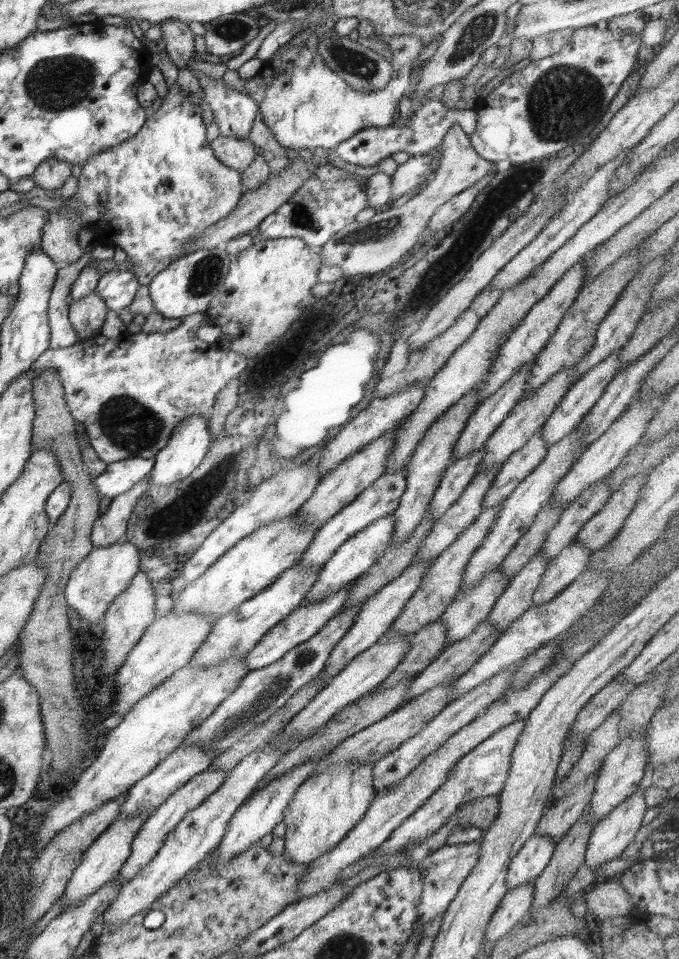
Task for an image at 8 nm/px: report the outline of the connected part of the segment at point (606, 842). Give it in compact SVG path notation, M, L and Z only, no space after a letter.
M637 789L594 825L585 852L585 863L592 871L608 860L620 857L628 844L632 844L639 828L643 826L644 814L648 810L643 794Z

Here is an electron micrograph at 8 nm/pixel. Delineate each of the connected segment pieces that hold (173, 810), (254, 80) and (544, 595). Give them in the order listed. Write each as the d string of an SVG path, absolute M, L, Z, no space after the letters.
M208 768L204 772L197 774L192 780L189 780L182 788L172 793L158 808L152 812L150 818L144 821L140 828L140 832L136 834L131 842L131 853L128 860L124 863L124 866L119 870L117 878L128 882L132 880L142 868L144 868L155 856L156 853L162 848L166 836L168 833L174 831L174 828L178 826L178 823L184 819L184 816L190 810L198 808L204 803L208 796L218 790L218 787L224 782L228 772L221 768Z
M374 34L375 40L382 40L390 46L394 74L388 84L380 91L358 92L350 88L350 85L339 80L337 74L325 63L320 53L314 48L305 46L292 46L285 51L276 53L271 59L264 62L262 70L256 73L251 79L242 80L233 70L228 69L223 76L226 86L233 88L236 92L248 94L259 106L259 113L262 120L272 129L276 140L284 147L296 152L304 148L314 151L315 148L335 149L341 142L348 140L358 131L370 127L388 127L394 124L393 117L400 98L408 94L415 86L418 68L412 68L410 62L416 60L426 44L420 40L419 36L404 35L393 36L392 38L381 38Z
M577 537L558 556L555 556L546 567L540 584L533 594L535 606L544 604L560 594L572 584L580 574L587 570L592 552Z

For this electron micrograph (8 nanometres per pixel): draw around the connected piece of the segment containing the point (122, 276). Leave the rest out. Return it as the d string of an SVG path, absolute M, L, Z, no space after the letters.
M112 271L100 277L95 293L114 312L123 312L134 300L140 282L130 271Z

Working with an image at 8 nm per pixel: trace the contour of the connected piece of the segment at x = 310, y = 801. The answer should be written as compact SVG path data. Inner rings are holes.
M354 761L325 768L320 774L308 776L296 789L293 799L284 812L286 825L283 852L296 864L310 864L330 848L334 848L351 832L368 812L374 800L374 763L364 765Z

